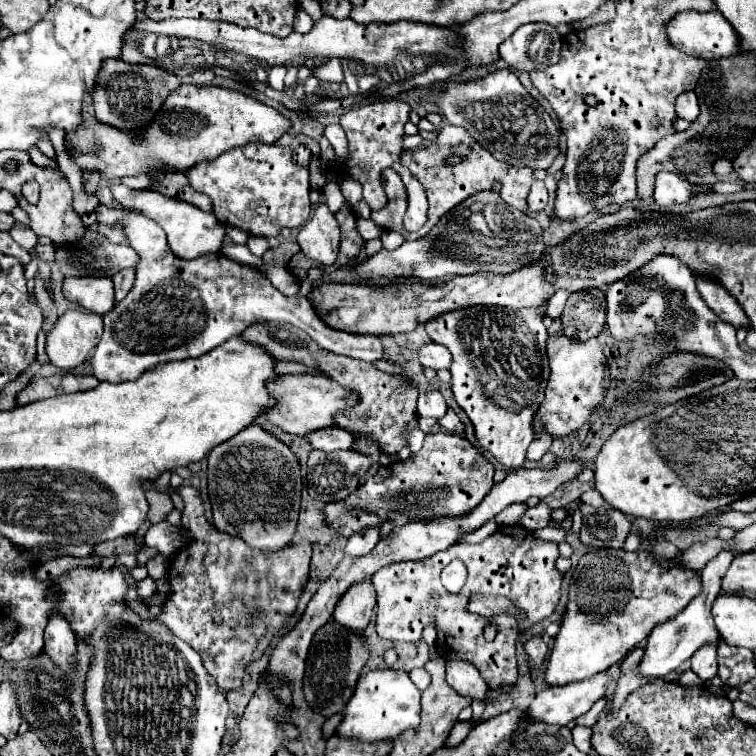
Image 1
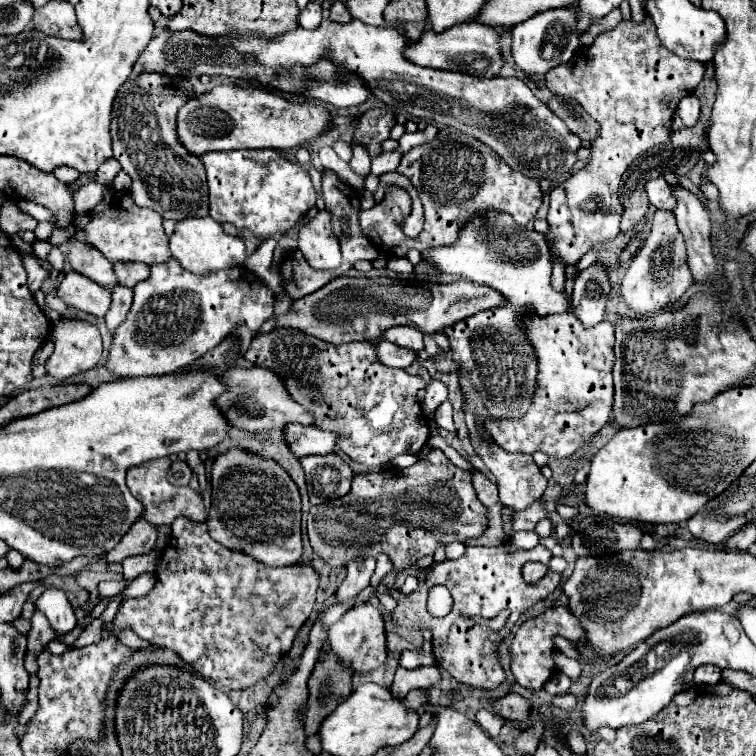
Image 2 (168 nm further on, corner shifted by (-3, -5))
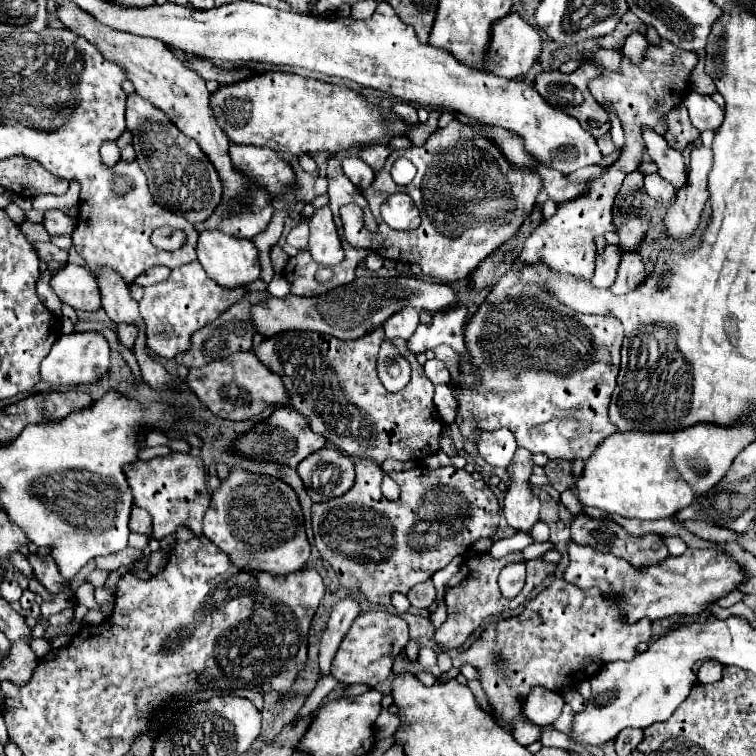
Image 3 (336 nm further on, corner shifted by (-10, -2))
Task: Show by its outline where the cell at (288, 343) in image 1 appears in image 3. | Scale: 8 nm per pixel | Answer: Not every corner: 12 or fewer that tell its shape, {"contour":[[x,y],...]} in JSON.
{"contour":[[381,325],[311,331],[255,355],[293,409],[349,457],[425,459],[443,421],[407,349],[401,395],[375,371]]}

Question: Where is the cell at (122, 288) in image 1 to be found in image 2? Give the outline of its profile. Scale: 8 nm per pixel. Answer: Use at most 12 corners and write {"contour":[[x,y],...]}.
{"contour":[[118,284],[112,292],[112,306],[106,326],[114,328],[126,318],[132,304],[132,290]]}

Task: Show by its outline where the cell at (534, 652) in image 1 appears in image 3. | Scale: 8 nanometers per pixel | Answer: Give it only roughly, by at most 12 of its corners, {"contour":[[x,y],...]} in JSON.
{"contour":[[555,579],[489,623],[471,665],[515,741],[533,687],[577,685],[651,641],[601,589]]}

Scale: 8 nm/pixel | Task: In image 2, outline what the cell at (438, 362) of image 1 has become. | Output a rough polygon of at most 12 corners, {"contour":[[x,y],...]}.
{"contour":[[406,326],[390,328],[384,338],[400,348],[424,350],[424,334]]}

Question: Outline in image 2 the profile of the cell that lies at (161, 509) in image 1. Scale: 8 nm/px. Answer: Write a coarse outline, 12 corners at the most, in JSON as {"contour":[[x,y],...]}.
{"contour":[[138,520],[106,562],[148,554],[158,540],[158,528]]}

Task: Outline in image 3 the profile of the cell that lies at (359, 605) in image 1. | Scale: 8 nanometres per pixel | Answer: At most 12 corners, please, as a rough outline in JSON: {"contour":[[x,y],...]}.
{"contour":[[387,611],[359,615],[331,675],[375,687],[409,641]]}

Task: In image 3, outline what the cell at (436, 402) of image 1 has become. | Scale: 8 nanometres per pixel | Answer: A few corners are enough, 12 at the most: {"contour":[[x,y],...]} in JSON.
{"contour":[[439,359],[425,363],[425,375],[435,385],[449,383],[447,367]]}

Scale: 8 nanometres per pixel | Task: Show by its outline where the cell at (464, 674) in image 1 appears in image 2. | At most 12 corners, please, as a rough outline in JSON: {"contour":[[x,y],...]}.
{"contour":[[520,694],[492,700],[510,722],[524,720],[530,704]]}

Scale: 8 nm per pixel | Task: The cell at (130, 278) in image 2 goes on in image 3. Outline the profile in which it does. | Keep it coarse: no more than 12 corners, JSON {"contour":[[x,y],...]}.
{"contour":[[151,267],[135,283],[141,287],[165,281],[171,273],[167,267]]}

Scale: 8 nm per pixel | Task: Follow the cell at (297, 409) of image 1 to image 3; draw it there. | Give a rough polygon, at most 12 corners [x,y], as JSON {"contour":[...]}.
{"contour":[[255,353],[189,369],[217,417],[243,421],[291,405]]}

